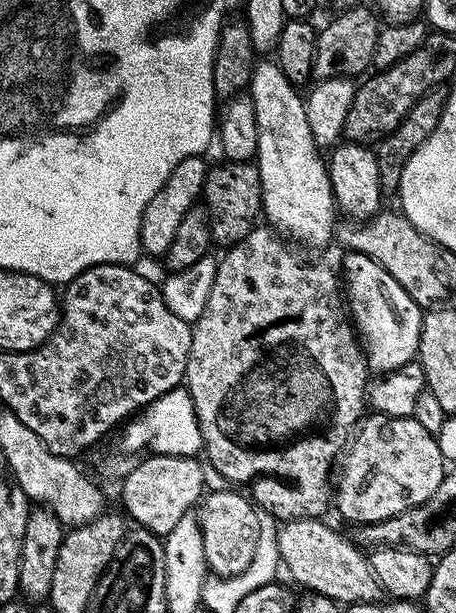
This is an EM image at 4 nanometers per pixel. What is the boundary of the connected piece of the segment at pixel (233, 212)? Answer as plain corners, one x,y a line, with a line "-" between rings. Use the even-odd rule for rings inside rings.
226,159
209,168
202,185
206,215
210,219
210,238
222,249
235,247
254,230
262,211
262,182
257,162
-
206,199
206,200
205,200
-
258,219
258,220
257,220

